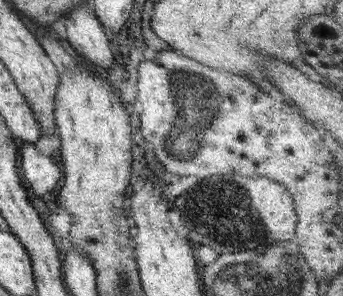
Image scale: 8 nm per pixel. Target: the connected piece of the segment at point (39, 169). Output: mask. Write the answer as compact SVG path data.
M20 143L21 170L25 184L31 185L31 192L46 198L47 195L62 181L59 162L53 156L41 153L35 143Z

